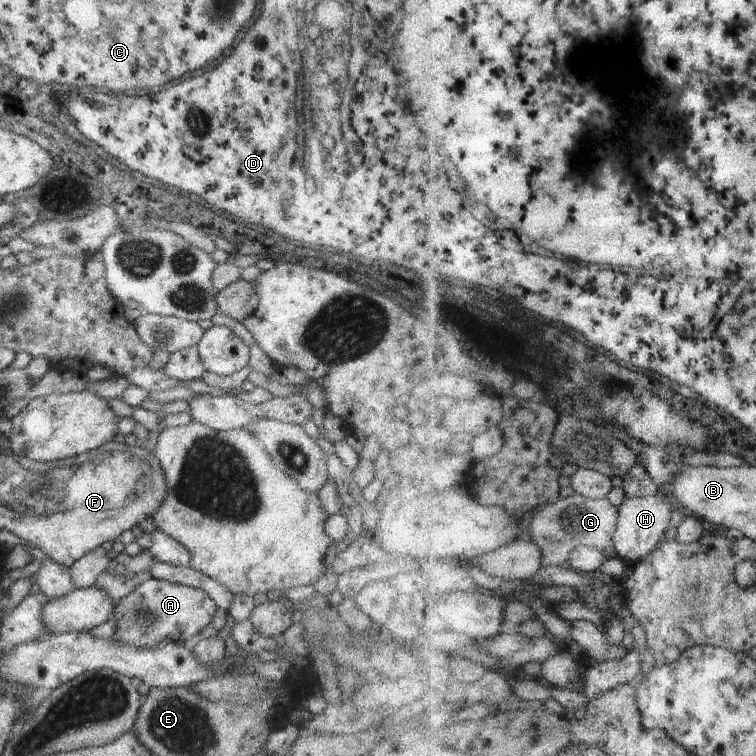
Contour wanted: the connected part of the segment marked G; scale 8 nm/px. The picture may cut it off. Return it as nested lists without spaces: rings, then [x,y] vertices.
[[[582,494],[562,497],[558,503],[539,509],[531,523],[531,538],[544,553],[543,568],[570,565],[572,552],[584,545],[603,551],[608,546],[615,546],[620,515],[620,507],[614,506],[609,499],[590,499]]]

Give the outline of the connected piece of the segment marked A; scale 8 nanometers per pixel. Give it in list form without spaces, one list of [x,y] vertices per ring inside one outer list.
[[[151,578],[142,581],[142,584],[138,584],[136,590],[128,594],[126,598],[116,600],[114,614],[112,614],[112,619],[116,620],[116,632],[113,636],[120,644],[124,644],[124,646],[128,644],[132,648],[160,648],[168,640],[184,644],[192,636],[202,633],[204,628],[211,627],[212,620],[218,609],[219,607],[212,602],[212,598],[204,590],[196,590],[196,588],[182,584],[172,584],[172,582]]]

